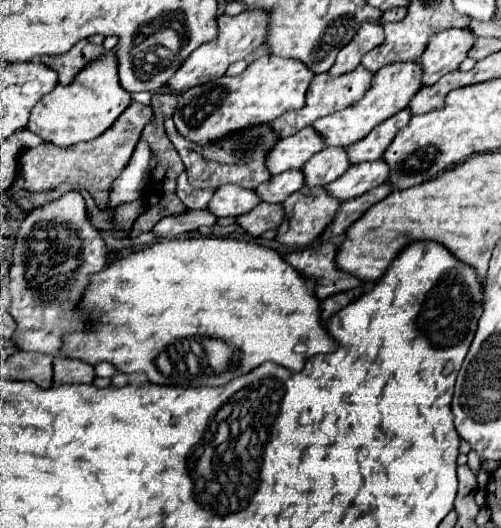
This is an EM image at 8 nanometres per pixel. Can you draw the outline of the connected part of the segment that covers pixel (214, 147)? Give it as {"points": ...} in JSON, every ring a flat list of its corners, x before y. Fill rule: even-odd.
{"points":[[173,119,165,121,165,129,167,129,167,135,169,135,171,143,175,145,175,149,179,151,179,155,185,163,185,171,189,175,191,185,195,185,197,189,201,189,201,187,221,187,225,183,235,183,235,185,241,185,241,187,247,187,247,189,255,189,255,185,261,185,263,181,271,179,271,173,269,173,265,161,267,161,269,151,275,147,275,143,281,137,273,131,273,127,269,123,253,125,253,127,229,133,223,139,219,139,215,143,209,143,209,145,195,145,193,141,185,139,177,131]]}

